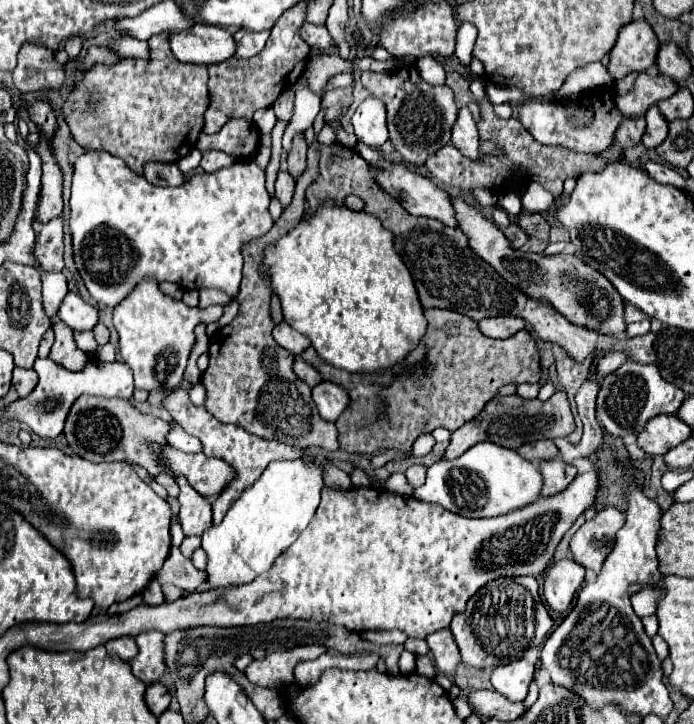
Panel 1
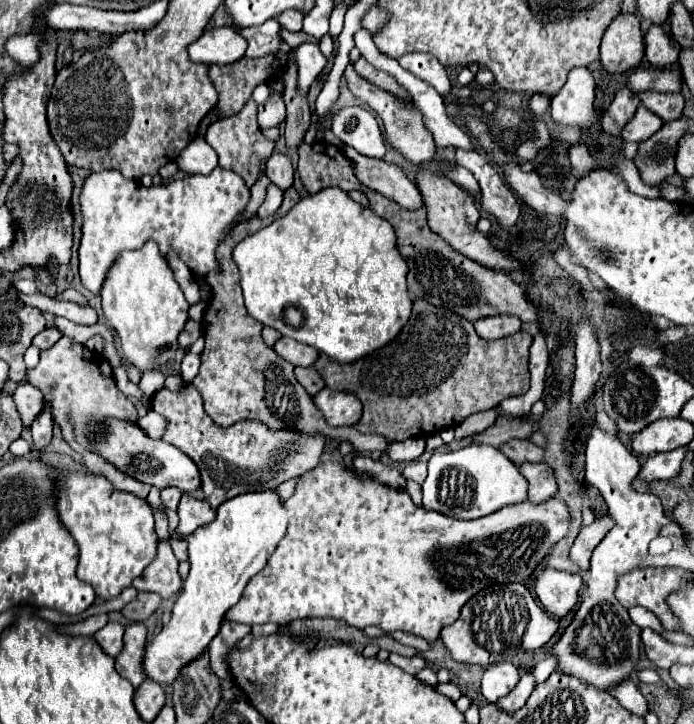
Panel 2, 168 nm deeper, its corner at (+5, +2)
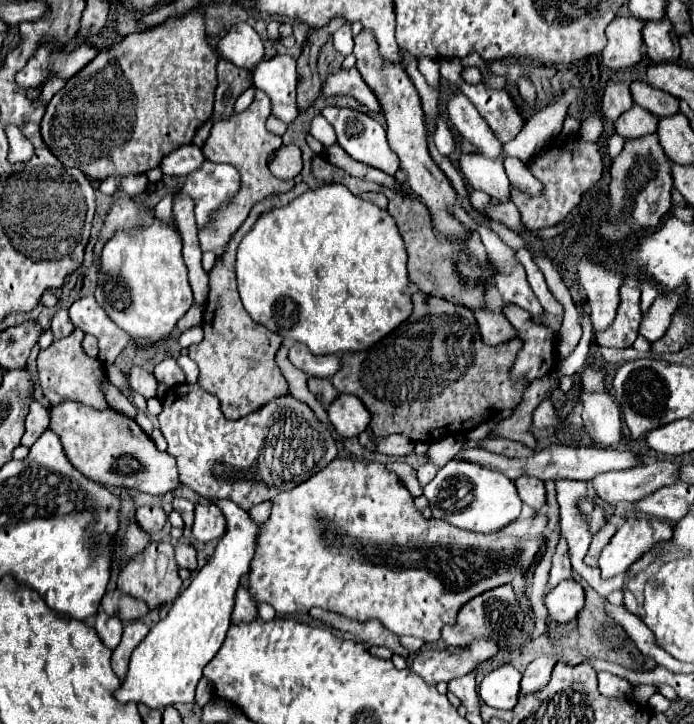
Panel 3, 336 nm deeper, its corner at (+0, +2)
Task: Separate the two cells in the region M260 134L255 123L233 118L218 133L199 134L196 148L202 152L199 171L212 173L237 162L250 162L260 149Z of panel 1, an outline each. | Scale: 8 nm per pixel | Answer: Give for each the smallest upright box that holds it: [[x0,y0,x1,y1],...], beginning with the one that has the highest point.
[[196,118,260,162],[199,151,238,173]]

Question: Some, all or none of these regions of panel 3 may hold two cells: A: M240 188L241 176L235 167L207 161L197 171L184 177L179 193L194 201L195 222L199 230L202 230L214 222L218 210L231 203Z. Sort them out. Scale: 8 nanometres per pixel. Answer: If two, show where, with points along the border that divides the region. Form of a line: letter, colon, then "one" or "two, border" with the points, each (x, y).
A: one

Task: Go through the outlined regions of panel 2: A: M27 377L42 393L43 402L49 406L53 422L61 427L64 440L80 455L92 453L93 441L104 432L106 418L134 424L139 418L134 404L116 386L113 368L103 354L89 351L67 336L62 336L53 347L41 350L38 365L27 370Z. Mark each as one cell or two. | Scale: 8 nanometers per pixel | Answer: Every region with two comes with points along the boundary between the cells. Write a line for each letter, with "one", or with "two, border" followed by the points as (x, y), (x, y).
A: one

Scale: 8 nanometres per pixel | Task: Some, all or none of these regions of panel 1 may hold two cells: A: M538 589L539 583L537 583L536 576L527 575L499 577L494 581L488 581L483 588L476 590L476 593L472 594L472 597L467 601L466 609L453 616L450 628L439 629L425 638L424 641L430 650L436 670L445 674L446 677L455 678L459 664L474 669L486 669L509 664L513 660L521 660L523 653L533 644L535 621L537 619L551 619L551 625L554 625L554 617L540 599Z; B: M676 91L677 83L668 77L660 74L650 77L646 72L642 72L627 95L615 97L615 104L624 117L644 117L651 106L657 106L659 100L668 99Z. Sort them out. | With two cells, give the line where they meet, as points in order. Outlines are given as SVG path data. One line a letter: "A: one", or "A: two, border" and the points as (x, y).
A: two, border (450, 628), (457, 646), (462, 663)
B: one

